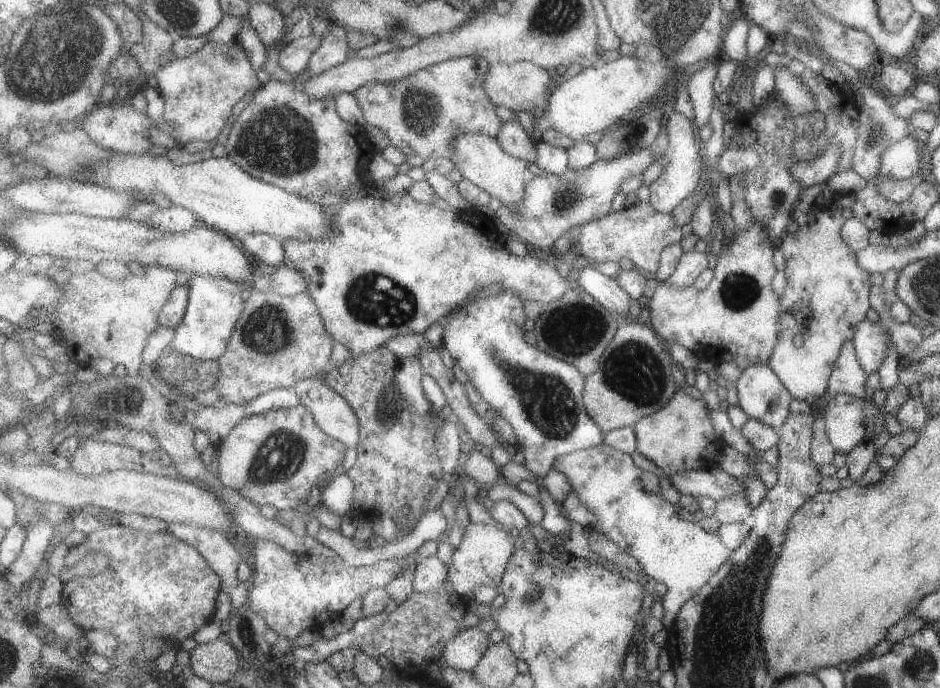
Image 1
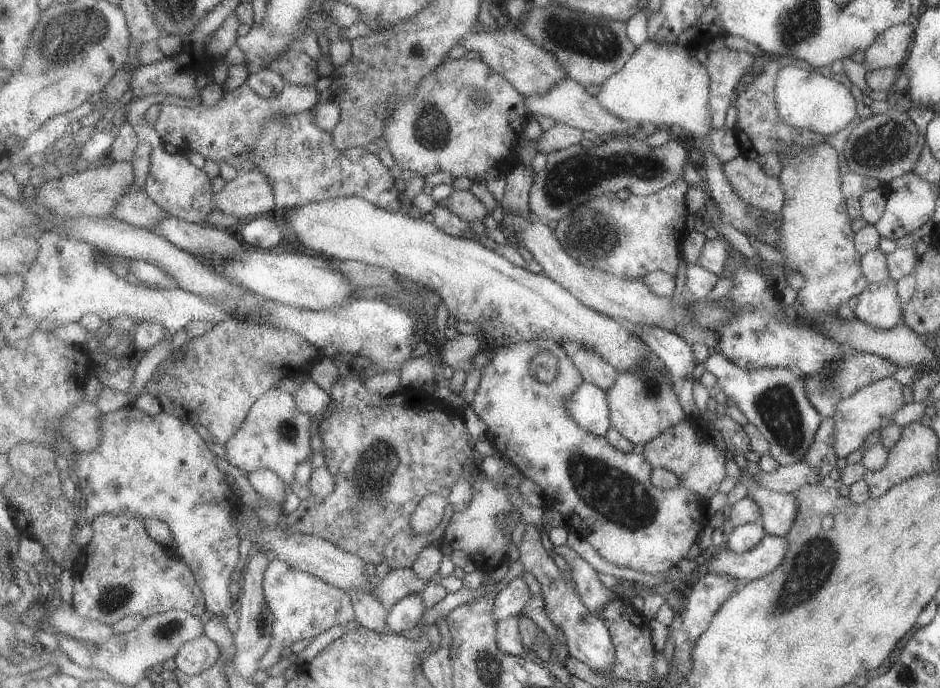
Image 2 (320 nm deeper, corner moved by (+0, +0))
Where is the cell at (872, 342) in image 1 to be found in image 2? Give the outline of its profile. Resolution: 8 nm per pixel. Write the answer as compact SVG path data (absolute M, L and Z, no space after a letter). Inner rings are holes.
M887 278L881 284L869 283L868 289L857 296L857 305L853 308L853 314L855 320L867 324L873 330L893 328L895 324L900 322L902 316L901 304L899 304L899 298L897 298L897 292L895 292L895 281Z

